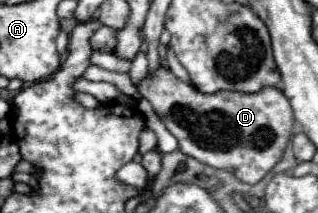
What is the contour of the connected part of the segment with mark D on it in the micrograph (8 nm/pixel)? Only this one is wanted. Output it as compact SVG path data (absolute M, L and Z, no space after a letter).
M159 65L135 87L139 95L153 105L155 113L175 135L179 149L185 155L195 157L197 161L211 167L231 171L245 183L259 183L281 159L293 135L293 109L289 105L289 99L277 87L263 87L257 93L201 93L193 85L175 77L163 65Z

